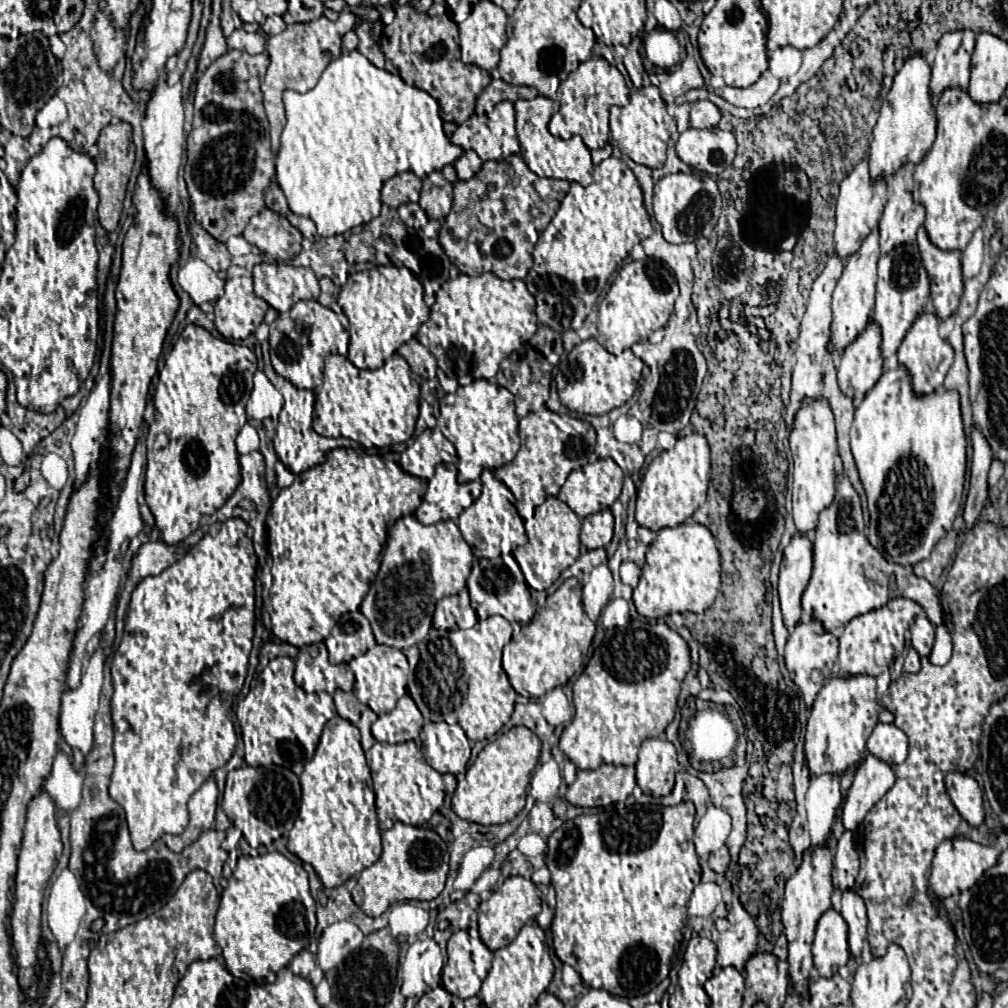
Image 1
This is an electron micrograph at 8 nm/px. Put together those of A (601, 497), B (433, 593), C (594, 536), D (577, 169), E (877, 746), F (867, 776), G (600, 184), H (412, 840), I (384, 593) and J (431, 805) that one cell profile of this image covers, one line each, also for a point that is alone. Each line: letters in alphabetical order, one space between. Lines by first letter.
A
B I
C
D
E
F
G
H
J

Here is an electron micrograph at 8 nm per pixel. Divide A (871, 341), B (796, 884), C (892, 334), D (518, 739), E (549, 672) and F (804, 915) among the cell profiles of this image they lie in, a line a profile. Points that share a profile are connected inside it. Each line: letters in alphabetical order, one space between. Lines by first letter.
A
B F
C
D
E

